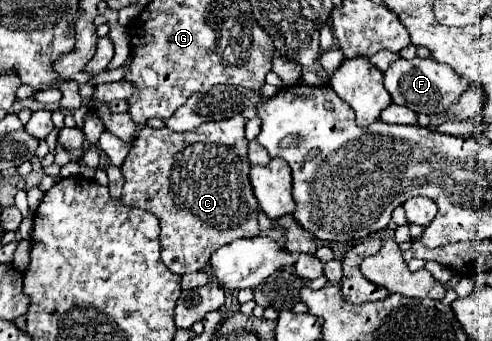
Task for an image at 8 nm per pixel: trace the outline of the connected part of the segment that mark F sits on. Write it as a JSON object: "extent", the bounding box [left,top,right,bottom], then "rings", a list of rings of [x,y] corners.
{"extent":[384,58,468,116],"rings":[[[398,58],[392,66],[384,72],[384,86],[392,96],[394,104],[408,106],[414,112],[422,112],[428,116],[440,116],[452,102],[456,102],[462,92],[468,88],[468,82],[460,78],[450,66],[438,64],[432,58]]]}

